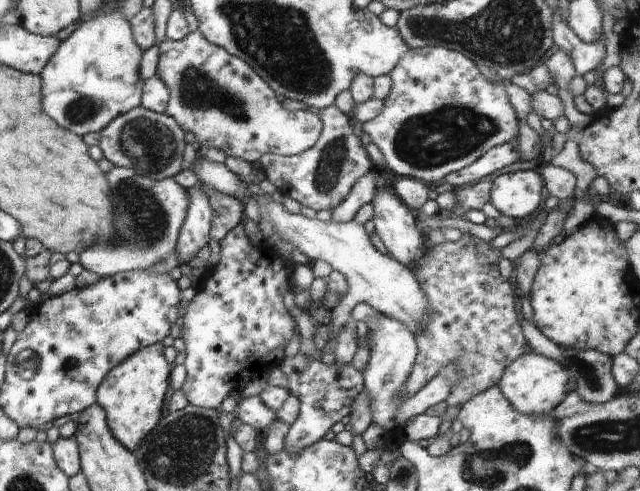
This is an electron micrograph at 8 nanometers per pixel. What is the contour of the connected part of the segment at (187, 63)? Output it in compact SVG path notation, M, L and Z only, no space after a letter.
M199 30L184 39L166 39L159 43L156 75L169 89L166 113L186 132L190 131L202 150L215 147L227 156L240 157L257 165L264 154L293 156L310 149L318 141L322 120L311 109L291 112L276 100L275 91L239 57L230 55L223 47L210 43Z

